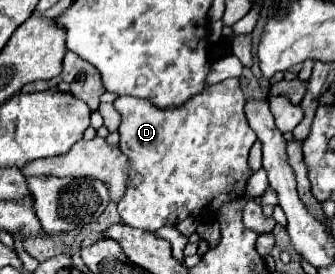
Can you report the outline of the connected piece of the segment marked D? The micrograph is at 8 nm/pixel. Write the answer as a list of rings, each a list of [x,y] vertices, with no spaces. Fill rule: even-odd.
[[[238,78],[206,86],[198,98],[190,98],[178,110],[158,110],[150,102],[130,96],[120,96],[114,108],[122,114],[118,146],[130,162],[128,186],[118,202],[124,224],[156,232],[184,218],[212,218],[222,204],[246,194],[248,152],[256,134],[242,110],[244,96]]]

